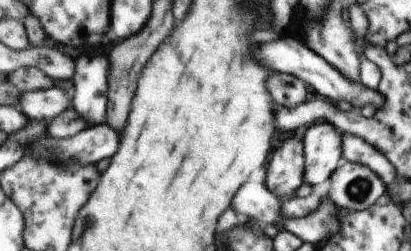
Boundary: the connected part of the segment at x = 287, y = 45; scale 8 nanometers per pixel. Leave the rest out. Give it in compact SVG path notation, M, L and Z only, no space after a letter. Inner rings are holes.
M277 38L273 42L263 42L263 48L259 48L259 60L263 60L263 64L267 64L267 68L275 68L275 72L285 72L285 74L299 78L301 82L307 84L312 95L327 98L327 100L331 100L331 103L336 104L345 100L352 106L352 110L356 111L367 103L375 105L376 110L382 106L383 99L377 91L365 88L359 82L354 83L347 80L318 54L305 48L303 44L299 44L293 38Z

